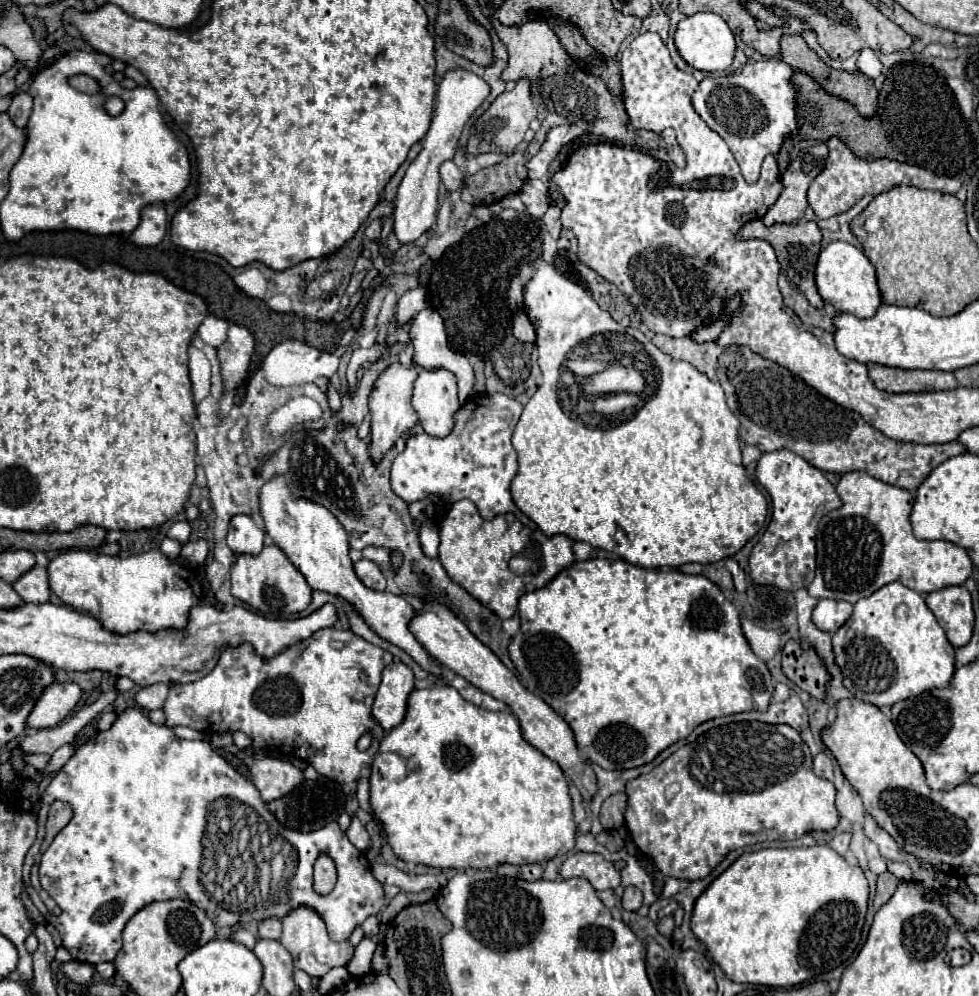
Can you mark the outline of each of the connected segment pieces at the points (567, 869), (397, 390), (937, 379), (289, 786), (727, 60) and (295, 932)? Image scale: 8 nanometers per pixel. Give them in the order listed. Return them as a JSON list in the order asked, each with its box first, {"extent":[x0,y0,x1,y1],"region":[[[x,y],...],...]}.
[{"extent":[560,853,620,891],"region":[[[572,853],[572,855],[568,855],[568,859],[562,863],[560,877],[562,879],[584,877],[590,881],[590,885],[596,891],[616,889],[620,885],[620,873],[616,871],[616,867],[598,853]]]},{"extent":[370,365,418,463],"region":[[[390,365],[380,379],[374,385],[374,391],[370,393],[370,413],[372,413],[372,443],[370,443],[370,459],[372,463],[380,463],[382,457],[386,455],[388,449],[392,449],[396,445],[396,441],[410,433],[414,429],[414,425],[418,423],[418,415],[414,411],[414,407],[410,405],[410,397],[412,397],[412,383],[418,375],[416,365],[412,365],[410,369],[404,365]]]},{"extent":[868,363,958,393],"region":[[[868,363],[874,385],[890,393],[924,393],[932,389],[956,389],[958,381],[946,371],[906,371],[878,363]]]},{"extent":[250,757,304,803],"region":[[[274,757],[254,761],[254,765],[250,767],[250,775],[252,783],[256,779],[256,789],[266,803],[288,795],[304,781],[304,775],[298,767],[294,767],[290,761],[280,761]]]},{"extent":[674,13,736,71],"region":[[[696,13],[680,21],[674,33],[674,43],[682,59],[700,71],[724,71],[732,65],[736,55],[736,35],[728,27],[728,23],[716,13]]]},{"extent":[280,907,354,979],"region":[[[300,907],[294,909],[288,917],[282,919],[282,939],[280,943],[290,951],[292,959],[294,959],[294,967],[306,971],[312,979],[320,979],[324,977],[330,969],[338,967],[338,965],[346,965],[352,959],[354,947],[348,941],[332,941],[326,933],[324,921],[318,917],[316,911],[308,909],[308,907]]]}]

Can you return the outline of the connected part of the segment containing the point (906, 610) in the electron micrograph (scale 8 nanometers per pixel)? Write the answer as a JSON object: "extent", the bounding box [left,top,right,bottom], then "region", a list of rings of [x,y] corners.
{"extent":[832,581,954,707],"region":[[[898,581],[888,583],[888,585],[884,585],[882,589],[878,589],[876,593],[872,593],[870,597],[860,599],[860,601],[854,605],[854,613],[852,613],[852,617],[850,617],[850,619],[848,619],[848,621],[846,621],[846,623],[844,623],[844,625],[836,631],[836,633],[834,633],[834,637],[832,637],[832,647],[834,647],[834,653],[836,653],[836,663],[838,663],[838,665],[840,665],[840,669],[842,669],[846,689],[848,689],[848,691],[850,691],[856,699],[866,701],[866,703],[872,703],[872,705],[876,705],[876,707],[894,705],[896,701],[902,701],[902,699],[908,699],[908,697],[920,695],[920,693],[924,693],[924,691],[928,691],[928,689],[944,687],[944,685],[948,685],[948,681],[952,679],[952,673],[954,673],[954,647],[952,647],[952,645],[950,645],[950,641],[946,639],[944,629],[938,625],[938,621],[936,621],[934,613],[928,609],[928,605],[926,605],[924,597],[922,597],[920,593],[916,593],[916,591],[908,589],[906,585],[898,583]]]}

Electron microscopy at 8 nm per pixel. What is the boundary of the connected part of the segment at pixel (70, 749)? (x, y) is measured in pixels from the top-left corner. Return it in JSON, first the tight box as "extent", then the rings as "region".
{"extent":[44,743,76,775],"region":[[[74,743],[62,745],[62,747],[52,755],[52,761],[50,761],[50,765],[46,767],[44,775],[46,775],[46,773],[52,773],[52,771],[56,771],[56,769],[60,769],[60,767],[74,755],[74,751],[76,751],[76,745],[74,745]]]}

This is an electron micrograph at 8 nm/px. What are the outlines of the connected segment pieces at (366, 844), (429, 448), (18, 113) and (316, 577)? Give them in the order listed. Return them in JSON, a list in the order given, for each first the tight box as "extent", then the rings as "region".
[{"extent":[346,817,372,853],"region":[[[352,817],[352,825],[350,825],[350,829],[346,831],[346,835],[348,835],[350,843],[352,843],[358,851],[368,853],[368,851],[372,849],[372,839],[370,839],[368,831],[364,829],[364,825],[362,825],[356,817]]]},{"extent":[392,395,536,529],"region":[[[482,395],[460,407],[456,413],[456,425],[448,437],[436,439],[426,433],[412,435],[392,465],[392,491],[404,503],[420,501],[432,493],[442,493],[446,501],[470,499],[476,503],[484,519],[492,519],[500,513],[514,513],[526,527],[536,529],[510,497],[510,481],[518,469],[512,433],[522,409],[524,407],[516,399],[506,395]]]},{"extent":[8,93,32,127],"region":[[[16,93],[12,97],[12,105],[8,109],[8,115],[12,117],[14,125],[26,127],[30,113],[32,113],[32,95],[30,93]]]},{"extent":[260,477,508,711],"region":[[[276,477],[260,489],[260,511],[262,511],[266,531],[272,537],[274,545],[278,545],[286,553],[286,557],[304,575],[304,579],[308,581],[308,585],[312,589],[326,591],[326,593],[336,595],[336,597],[344,599],[346,603],[350,603],[360,613],[360,617],[366,621],[366,625],[380,639],[388,641],[388,643],[396,645],[398,649],[402,649],[404,653],[408,653],[424,671],[444,679],[444,683],[454,687],[466,701],[470,701],[478,707],[490,709],[490,711],[506,711],[508,709],[506,703],[502,703],[502,701],[494,699],[492,695],[476,689],[472,683],[468,683],[460,675],[456,675],[450,681],[444,677],[440,663],[428,655],[428,651],[416,641],[416,637],[408,629],[410,621],[416,617],[416,609],[408,603],[406,597],[392,595],[386,591],[384,593],[372,591],[358,579],[358,575],[354,573],[354,567],[352,567],[352,559],[348,555],[348,551],[350,551],[348,535],[344,533],[344,527],[332,517],[332,513],[328,513],[328,509],[324,509],[322,505],[316,505],[312,501],[294,499],[288,493],[284,479]]]}]

